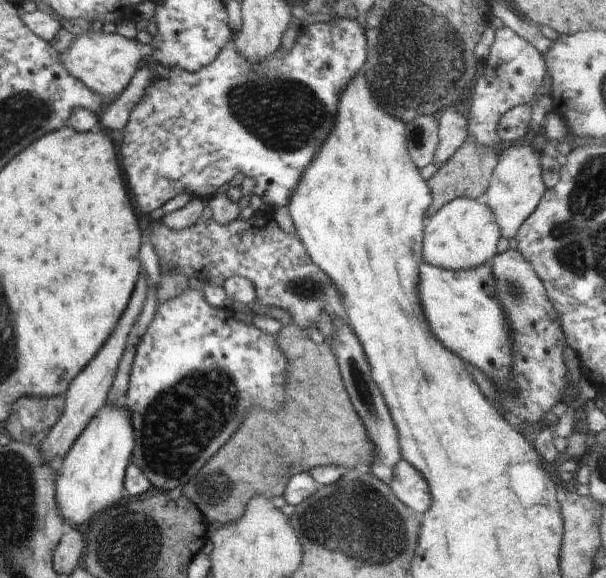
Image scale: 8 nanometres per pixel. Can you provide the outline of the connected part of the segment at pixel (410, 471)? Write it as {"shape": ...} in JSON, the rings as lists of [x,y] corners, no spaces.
{"shape":[[[404,458],[395,465],[395,473],[388,486],[396,498],[417,516],[430,508],[432,497],[426,479],[415,466],[404,462]]]}

